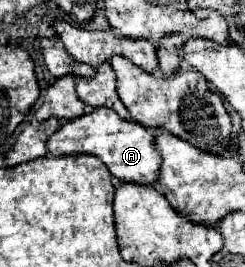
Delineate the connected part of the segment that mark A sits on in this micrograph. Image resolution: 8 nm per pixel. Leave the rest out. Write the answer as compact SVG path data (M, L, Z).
M94 108L92 112L86 112L74 120L62 122L58 132L48 138L46 148L54 156L94 154L108 166L112 176L126 182L152 184L160 168L160 158L154 150L154 130L142 126L140 122L124 120L110 108Z

